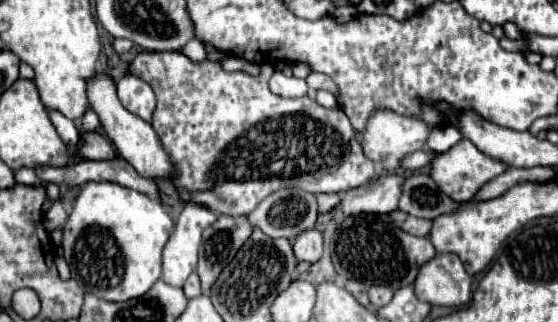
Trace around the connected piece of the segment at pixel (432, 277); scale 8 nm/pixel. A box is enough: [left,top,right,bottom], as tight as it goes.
[415,254,471,306]

